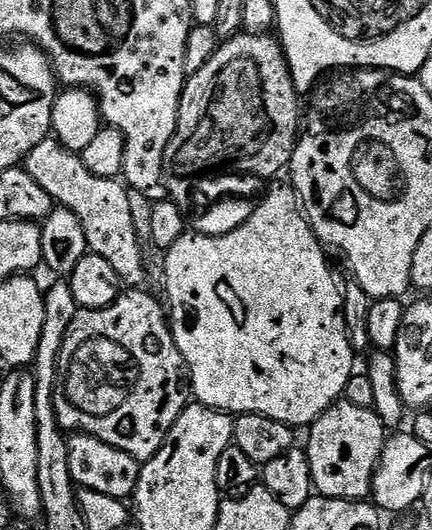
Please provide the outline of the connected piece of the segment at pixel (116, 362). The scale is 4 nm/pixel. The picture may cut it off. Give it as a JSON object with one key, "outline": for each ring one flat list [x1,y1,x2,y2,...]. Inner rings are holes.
{"outline":[[129,289,122,293,109,307,95,309,94,311,78,310,75,321,71,321,71,329,67,329,67,337,63,341,63,349,61,350,61,364,57,370,58,384,55,413,59,425,64,427,66,432,93,435,107,445,115,445,115,449,123,449,123,453,135,457,138,461,150,459,155,457,155,453,159,453,159,449,164,445,165,438,171,433,175,421,179,421,179,413,183,413,183,409,187,405,187,368,185,359,179,353,179,349,173,340,170,316,167,314,162,300,158,299,153,295,148,295,145,289]]}

